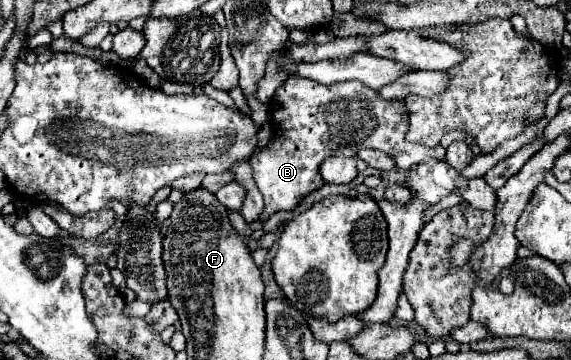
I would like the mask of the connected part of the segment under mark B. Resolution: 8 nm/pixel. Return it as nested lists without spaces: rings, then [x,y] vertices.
[[[288,76],[288,80],[276,88],[270,102],[274,136],[272,140],[252,156],[252,178],[264,196],[262,220],[280,210],[294,210],[298,202],[310,192],[318,190],[324,180],[318,176],[318,168],[328,156],[356,156],[364,148],[382,150],[396,160],[398,168],[412,168],[426,158],[444,160],[446,150],[442,146],[426,148],[410,144],[406,140],[408,110],[404,100],[384,100],[376,90],[362,82],[338,82],[324,86],[310,78]]]

